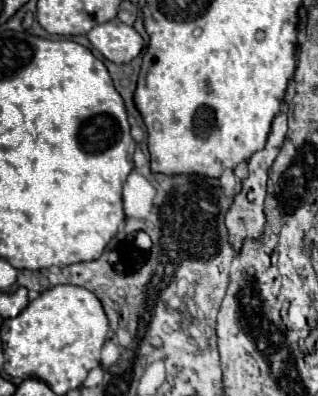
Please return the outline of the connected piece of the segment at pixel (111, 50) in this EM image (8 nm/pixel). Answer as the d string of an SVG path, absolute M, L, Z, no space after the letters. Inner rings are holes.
M120 19L96 25L94 29L90 29L88 39L92 47L96 47L112 63L130 63L140 55L144 47L140 33Z

